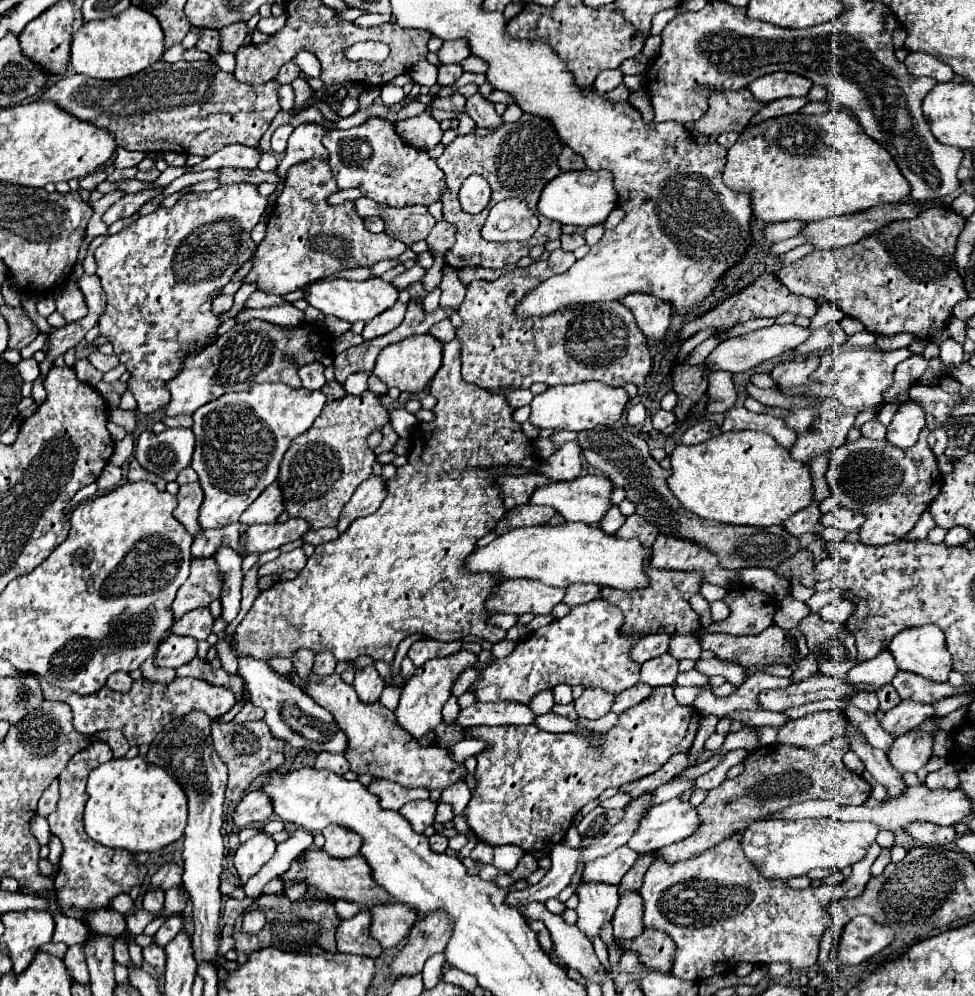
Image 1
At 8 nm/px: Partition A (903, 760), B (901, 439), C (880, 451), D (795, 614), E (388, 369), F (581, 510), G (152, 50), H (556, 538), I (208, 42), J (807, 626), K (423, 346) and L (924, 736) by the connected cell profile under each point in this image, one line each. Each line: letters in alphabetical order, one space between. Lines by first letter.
A L
B
C
D
E K
F
G
H
I
J

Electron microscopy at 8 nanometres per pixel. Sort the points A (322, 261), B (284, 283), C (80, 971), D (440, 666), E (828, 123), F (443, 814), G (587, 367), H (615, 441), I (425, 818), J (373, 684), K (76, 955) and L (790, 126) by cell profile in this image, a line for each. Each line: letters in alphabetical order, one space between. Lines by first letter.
A B
C K
D
E L
F
G
H
I
J

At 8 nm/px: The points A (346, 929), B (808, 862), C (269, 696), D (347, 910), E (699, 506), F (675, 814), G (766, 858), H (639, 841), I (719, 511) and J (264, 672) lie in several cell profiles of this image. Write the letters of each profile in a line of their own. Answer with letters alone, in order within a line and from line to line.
A
B G
C J
D
E I
F H

